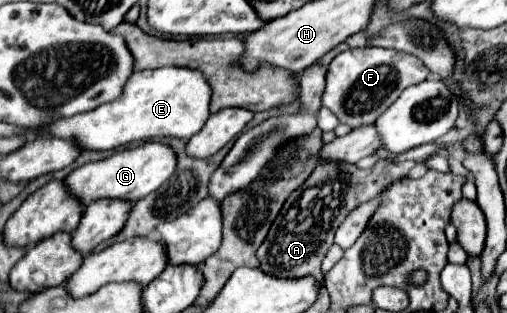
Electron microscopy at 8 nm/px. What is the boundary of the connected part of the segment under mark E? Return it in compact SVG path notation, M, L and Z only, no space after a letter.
M180 66L140 70L128 80L122 100L102 104L100 108L76 114L72 118L60 118L44 128L54 136L74 138L84 150L112 150L130 142L160 140L166 136L188 140L200 132L208 120L210 96L212 88L200 70L196 72L194 68Z

